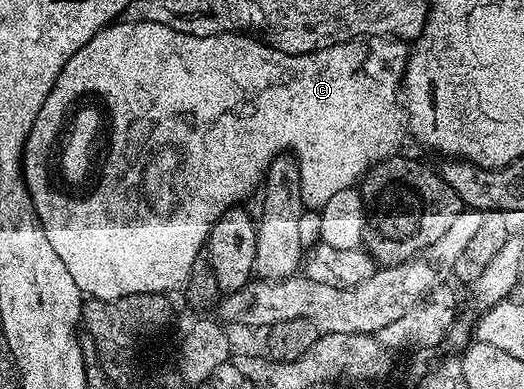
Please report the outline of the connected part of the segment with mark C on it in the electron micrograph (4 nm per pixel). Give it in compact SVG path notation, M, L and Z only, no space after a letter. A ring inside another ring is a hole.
M112 22L112 23L110 23L110 24L108 24L108 25L107 25L107 27L105 27L105 28L102 28L102 29L101 29L101 31L100 31L100 32L98 32L98 34L97 34L97 35L95 35L95 36L94 36L94 38L92 38L92 39L91 39L91 40L90 40L90 41L89 41L89 42L85 42L85 46L81 46L81 50L77 50L77 54L73 54L73 58L69 58L69 62L65 62L65 70L61 70L61 74L60 74L60 75L59 75L59 77L58 77L58 78L57 78L57 82L56 82L56 83L55 83L55 85L54 85L54 86L53 86L53 90L52 90L52 91L51 91L51 93L50 93L50 94L49 94L49 98L45 98L45 106L41 106L41 110L40 110L40 111L39 111L39 113L38 113L38 114L37 114L37 120L36 120L36 121L35 121L35 122L33 122L33 128L32 128L32 129L31 129L31 130L29 130L29 138L28 138L28 139L27 139L27 141L26 141L26 142L25 142L25 146L24 146L24 147L23 147L23 177L24 177L24 178L26 178L26 179L27 179L27 187L28 187L28 188L30 188L30 189L31 189L31 197L32 197L32 198L33 198L33 199L34 199L34 200L35 200L35 212L36 212L36 214L38 214L38 215L39 215L39 221L40 221L40 222L41 222L41 226L42 226L42 227L43 227L43 229L44 229L44 230L45 230L45 238L49 238L49 242L50 242L50 244L52 244L52 246L53 246L53 250L57 250L57 258L61 258L61 262L65 262L65 270L69 270L69 274L73 274L73 282L77 282L77 286L78 286L78 287L79 287L79 289L80 289L80 290L82 290L82 291L83 291L83 292L84 292L84 291L85 291L85 289L86 289L86 288L91 288L91 291L89 291L89 293L88 293L88 295L87 295L87 296L88 296L88 297L91 297L91 298L94 298L94 299L96 299L96 300L116 300L116 299L117 299L117 298L121 298L121 297L122 297L122 296L132 296L132 295L133 295L133 294L137 294L137 293L138 293L138 292L161 292L161 293L164 293L164 294L171 294L171 291L173 291L173 290L174 290L174 288L179 288L179 289L182 289L182 288L183 288L183 287L184 287L184 285L186 285L186 282L187 282L187 279L189 279L189 278L190 278L190 276L191 276L191 273L192 273L192 272L193 272L193 258L197 258L197 254L198 254L198 253L199 253L199 252L201 252L201 251L204 251L204 248L205 248L205 245L206 245L206 243L207 243L207 235L208 235L208 234L210 234L210 232L211 232L211 231L212 231L212 230L213 230L213 226L214 226L214 225L215 225L215 223L216 223L216 222L217 222L217 218L221 218L221 214L225 214L225 210L229 210L229 209L230 209L230 208L234 208L234 207L236 207L236 205L238 205L238 204L239 204L239 203L240 203L240 202L243 202L243 199L245 199L245 198L246 198L246 196L247 196L247 195L249 195L249 194L250 194L250 192L251 192L251 191L253 191L253 190L254 190L254 188L255 188L255 191L256 191L256 189L258 189L258 188L259 188L259 187L260 187L260 185L262 185L262 182L263 182L263 177L264 177L264 175L265 175L265 173L266 173L266 171L267 171L267 167L268 167L268 166L270 166L270 165L271 165L271 163L272 163L272 162L273 162L273 158L274 158L274 157L275 157L275 156L278 156L278 155L280 155L280 154L283 154L283 153L286 153L286 152L288 152L288 153L290 153L290 155L292 155L292 156L294 156L294 158L295 158L295 160L296 160L296 161L297 161L297 163L299 163L299 166L300 166L300 169L301 169L301 171L302 171L302 174L303 174L303 203L304 203L304 205L306 205L306 207L307 207L307 208L308 208L308 209L316 209L316 210L319 210L319 209L322 209L322 206L323 206L323 204L324 204L324 203L325 203L325 202L329 202L329 198L333 198L333 194L337 194L337 190L345 190L345 189L346 189L346 188L355 188L355 187L356 187L356 185L358 185L358 184L359 184L359 183L360 183L360 181L362 181L362 179L363 179L363 175L364 175L364 173L366 173L366 172L368 172L368 170L369 170L369 169L371 169L371 167L372 167L372 166L374 166L374 165L375 165L375 164L379 164L379 163L381 163L381 161L382 161L382 160L387 160L387 159L389 159L389 157L391 157L391 156L393 156L393 155L396 155L396 153L398 153L398 152L399 152L399 151L400 151L400 148L399 148L399 139L401 139L401 138L402 138L402 136L403 136L403 132L404 132L404 136L405 136L405 113L404 113L404 111L403 111L403 109L402 109L402 107L401 107L401 85L402 85L402 83L403 83L403 71L404 71L404 70L405 70L405 66L406 66L406 65L407 65L407 54L408 54L408 51L409 51L409 44L408 44L408 41L405 41L405 40L400 40L400 39L398 39L398 38L396 38L396 37L393 37L393 36L360 36L360 37L359 37L359 39L357 39L357 40L350 40L350 41L349 41L349 42L345 42L345 43L344 43L344 44L338 44L338 45L337 45L337 46L329 46L329 47L328 47L328 48L319 48L319 49L317 49L317 50L316 50L316 52L306 52L306 53L305 53L305 54L289 54L289 53L288 53L288 52L280 52L280 51L279 51L279 49L278 49L278 48L276 48L276 47L274 47L274 46L272 46L272 45L271 45L271 44L270 44L270 43L267 43L267 42L264 42L264 44L262 44L262 42L261 42L261 41L259 41L259 40L254 40L254 38L253 38L253 37L251 37L251 34L240 34L240 33L238 33L238 32L226 32L226 33L225 33L225 34L217 34L217 35L216 35L216 36L210 36L210 37L209 37L209 38L197 38L197 37L196 37L196 36L194 36L194 35L193 35L193 34L181 34L181 33L180 33L180 32L178 32L178 31L177 31L177 30L173 30L173 29L172 29L172 28L170 28L170 27L169 27L169 26L161 26L161 25L160 25L160 24L158 24L158 23L157 23L157 22ZM85 88L88 88L88 90L89 90L89 91L91 91L91 92L96 92L96 94L97 94L97 95L99 95L99 96L103 96L103 100L104 100L104 102L105 102L105 103L107 103L107 108L108 108L108 110L109 110L109 111L111 111L111 127L109 127L109 134L111 134L111 135L112 135L112 136L114 136L114 138L115 138L115 172L111 172L111 184L115 184L115 188L111 188L111 192L103 192L103 196L99 196L99 204L95 204L95 200L91 200L91 204L67 204L67 199L65 199L65 200L59 200L59 196L51 196L51 192L52 192L52 190L54 190L54 188L55 188L55 187L56 187L56 185L55 185L55 184L54 184L54 183L53 183L53 180L50 180L50 178L49 178L49 177L47 177L47 159L49 159L49 158L50 158L50 156L51 156L51 128L55 128L55 127L57 127L57 126L58 126L58 124L59 124L59 123L61 123L61 122L62 122L62 120L63 120L63 115L65 115L65 116L64 116L64 120L65 120L65 117L66 117L66 116L67 116L67 115L68 115L68 112L67 112L67 107L69 107L69 106L70 106L70 104L71 104L71 103L73 103L73 102L74 102L74 100L75 100L75 99L77 99L77 98L78 98L78 96L81 96L81 95L83 95L83 94L84 94L84 92L85 92Z

